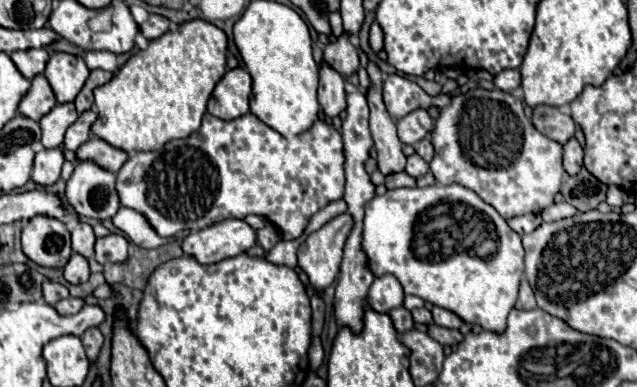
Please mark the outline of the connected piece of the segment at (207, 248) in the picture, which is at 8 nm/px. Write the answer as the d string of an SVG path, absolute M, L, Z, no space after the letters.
M224 220L220 224L208 226L204 230L198 232L190 232L184 240L182 240L182 250L186 256L196 258L196 262L200 264L216 264L224 258L232 258L238 256L242 252L246 252L248 248L252 248L256 244L256 232L244 222L244 220Z

